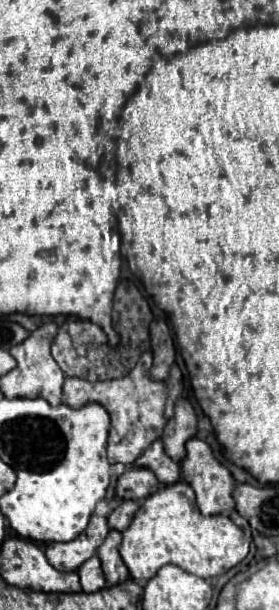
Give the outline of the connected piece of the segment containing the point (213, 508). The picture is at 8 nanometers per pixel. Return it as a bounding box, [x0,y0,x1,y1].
[181,437,235,515]

